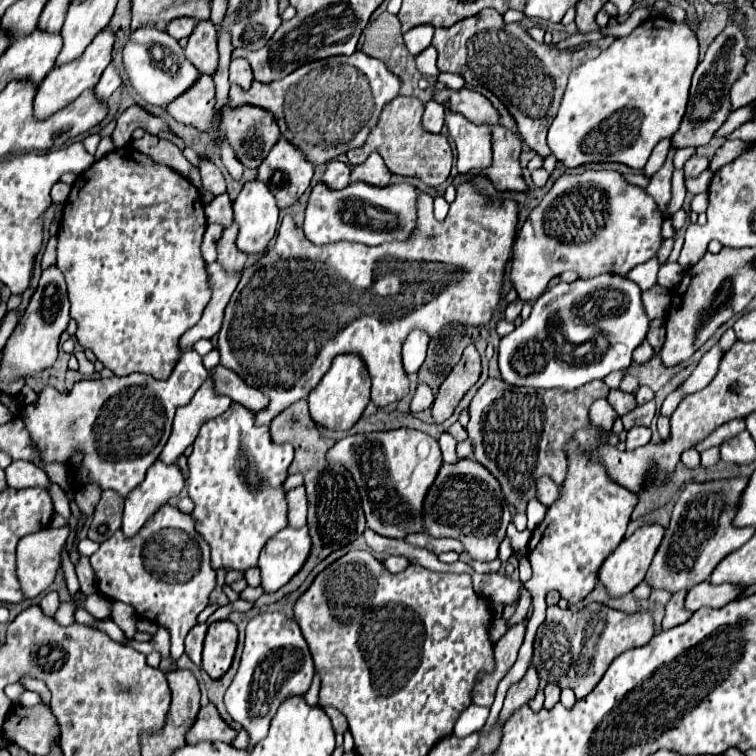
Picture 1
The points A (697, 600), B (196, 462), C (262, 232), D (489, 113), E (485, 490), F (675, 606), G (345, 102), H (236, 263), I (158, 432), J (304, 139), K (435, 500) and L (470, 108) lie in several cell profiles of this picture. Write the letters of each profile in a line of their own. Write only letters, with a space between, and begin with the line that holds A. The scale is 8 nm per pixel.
A
B
C
D L
E K
F
G J
H
I

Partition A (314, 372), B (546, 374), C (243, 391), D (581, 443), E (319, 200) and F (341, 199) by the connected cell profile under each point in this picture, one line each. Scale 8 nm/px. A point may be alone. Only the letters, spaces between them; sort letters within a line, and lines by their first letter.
A
B
C
D
E F

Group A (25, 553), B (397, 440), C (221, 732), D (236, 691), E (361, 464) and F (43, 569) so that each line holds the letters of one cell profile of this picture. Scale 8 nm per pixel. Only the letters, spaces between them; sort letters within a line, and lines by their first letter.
A F
B E
C
D

